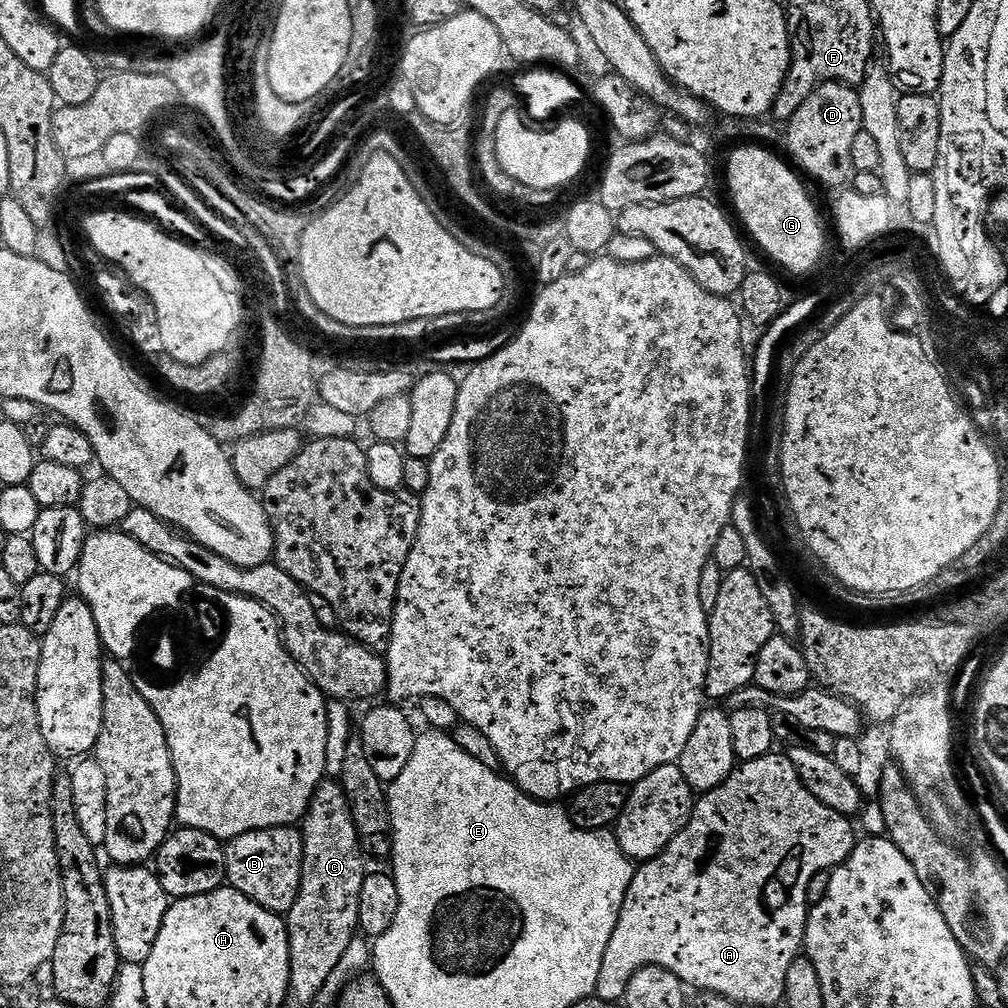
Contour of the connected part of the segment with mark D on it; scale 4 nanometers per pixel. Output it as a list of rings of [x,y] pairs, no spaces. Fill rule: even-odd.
[[[842,83],[822,84],[786,121],[787,155],[801,173],[809,172],[818,183],[825,184],[828,188],[843,189],[847,185],[844,183],[854,176],[851,151],[854,138],[863,129],[862,103],[859,98],[859,91],[855,87]]]

